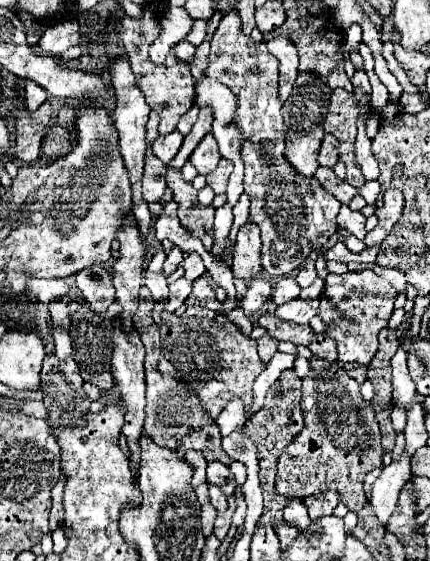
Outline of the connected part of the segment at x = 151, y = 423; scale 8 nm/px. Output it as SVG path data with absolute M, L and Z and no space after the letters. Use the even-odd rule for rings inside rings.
M142 286L139 291L139 310L133 314L133 326L141 334L141 340L147 350L147 356L145 356L147 406L145 406L145 424L143 424L145 434L151 436L159 446L171 448L179 454L185 454L189 448L193 448L193 450L201 450L207 462L223 462L225 466L229 466L233 460L223 452L219 428L215 420L211 420L211 416L203 412L203 406L199 404L199 396L195 396L195 392L191 392L191 388L187 388L181 380L175 380L173 376L163 376L157 372L159 326L151 318L153 303L149 290L146 286Z

